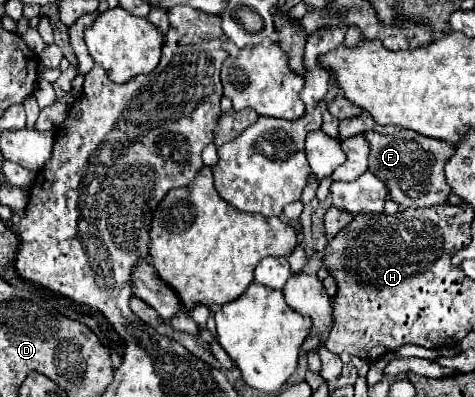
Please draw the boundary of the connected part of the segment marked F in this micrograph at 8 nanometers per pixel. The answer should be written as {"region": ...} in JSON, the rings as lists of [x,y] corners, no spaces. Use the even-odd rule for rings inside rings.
{"region":[[[400,129],[392,135],[372,131],[366,133],[366,139],[370,143],[368,171],[388,187],[388,199],[402,207],[434,207],[448,199],[452,189],[444,181],[444,165],[454,155],[456,145],[420,137],[420,133],[412,133],[410,129]]]}

